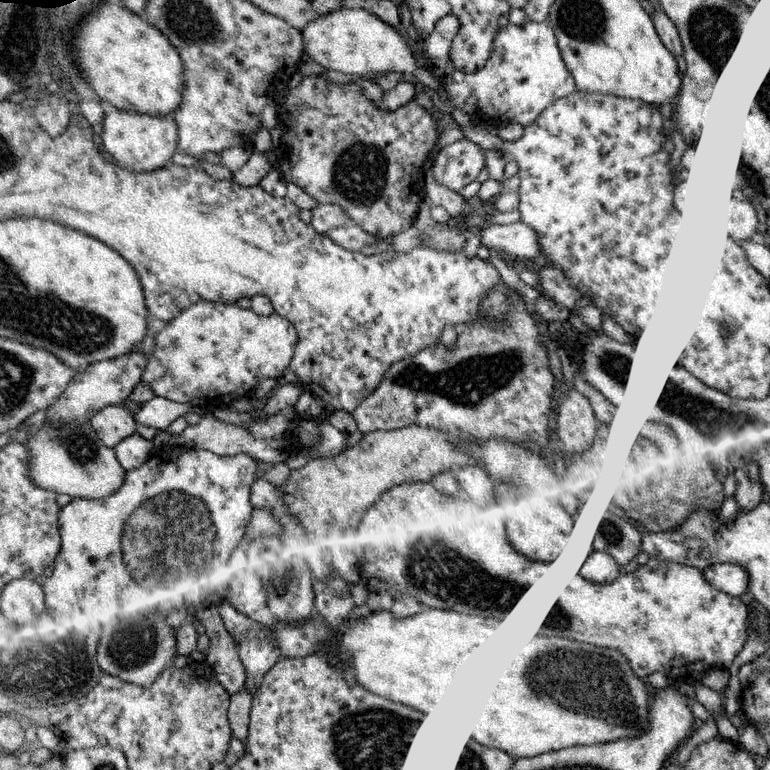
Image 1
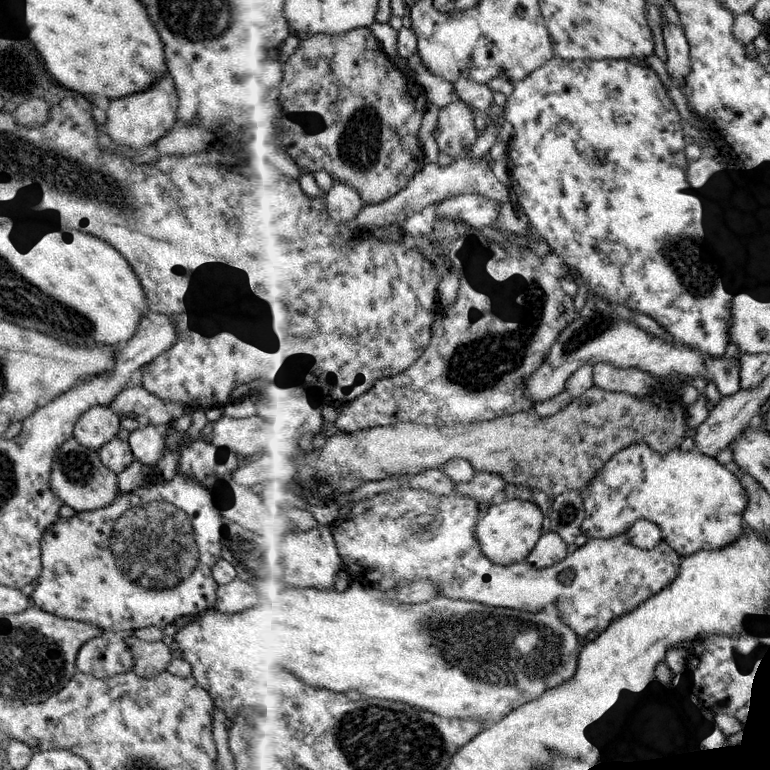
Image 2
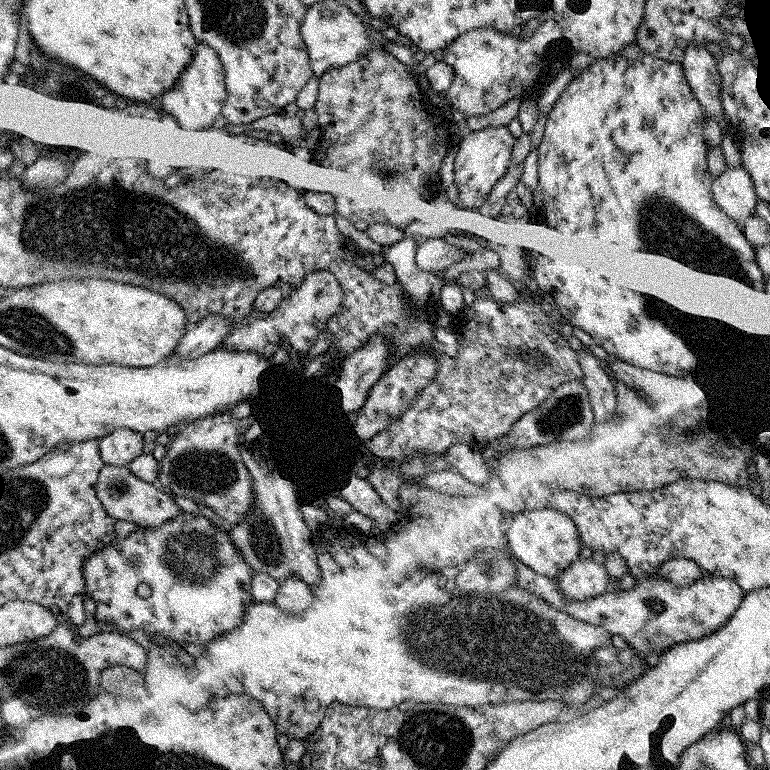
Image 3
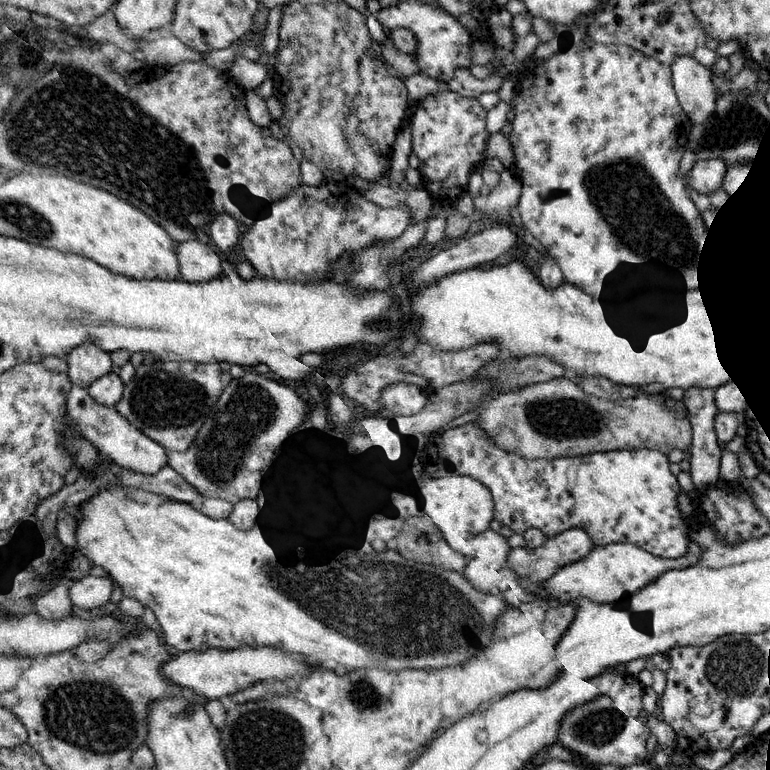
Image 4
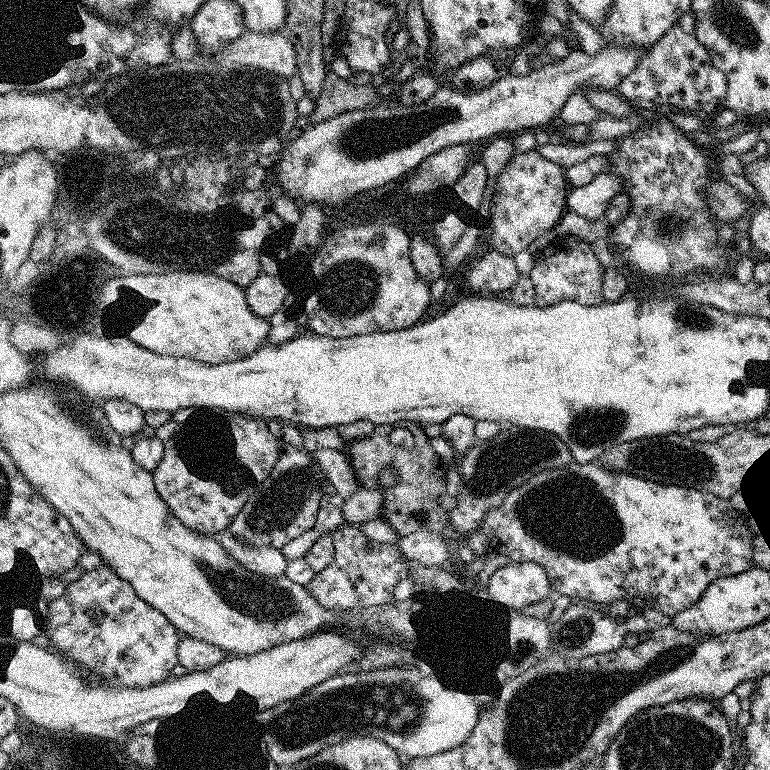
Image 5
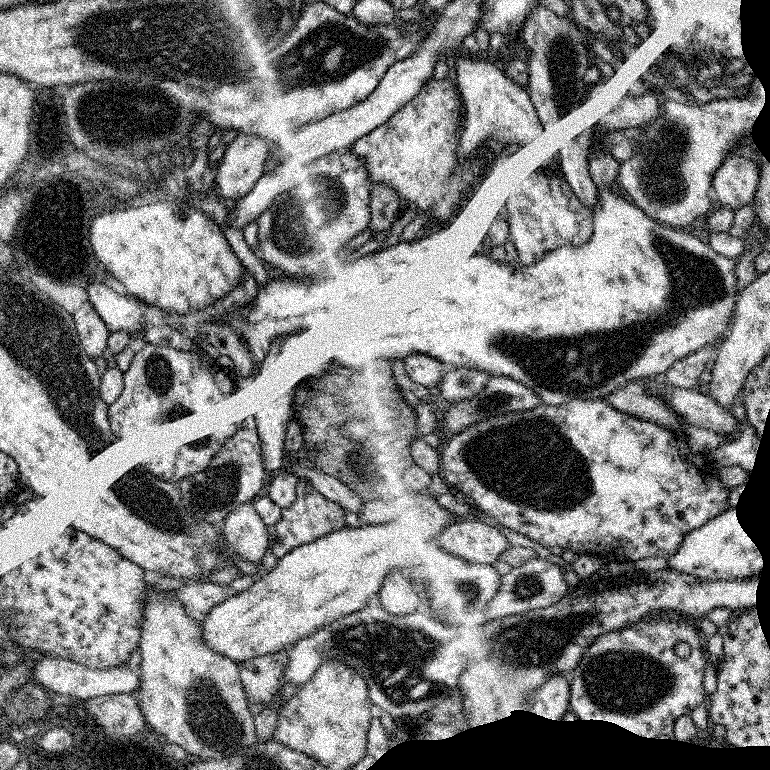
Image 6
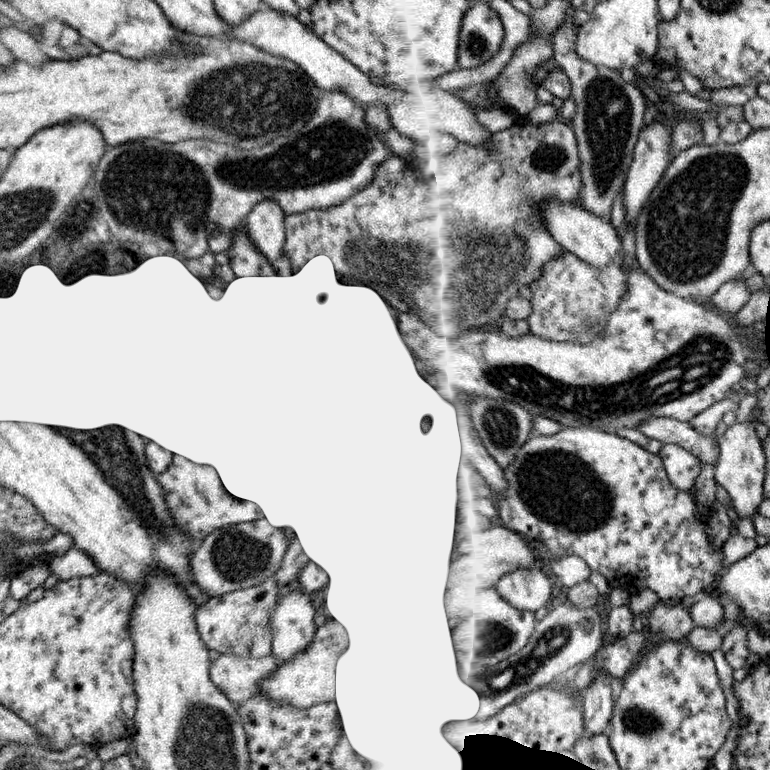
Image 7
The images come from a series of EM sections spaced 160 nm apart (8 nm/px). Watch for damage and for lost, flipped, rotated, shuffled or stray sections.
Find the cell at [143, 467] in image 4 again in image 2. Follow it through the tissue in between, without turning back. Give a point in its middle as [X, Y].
[87, 485]

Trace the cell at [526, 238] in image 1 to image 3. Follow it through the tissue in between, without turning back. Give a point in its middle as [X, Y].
[433, 255]

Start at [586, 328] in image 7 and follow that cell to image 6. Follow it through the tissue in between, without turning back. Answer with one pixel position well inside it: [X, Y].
[543, 210]

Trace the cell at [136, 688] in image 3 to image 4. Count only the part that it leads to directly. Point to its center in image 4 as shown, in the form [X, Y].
[56, 605]

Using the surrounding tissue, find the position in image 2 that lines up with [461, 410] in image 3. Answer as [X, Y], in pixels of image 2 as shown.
[449, 395]

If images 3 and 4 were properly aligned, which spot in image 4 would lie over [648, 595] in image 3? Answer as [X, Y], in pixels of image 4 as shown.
[557, 554]

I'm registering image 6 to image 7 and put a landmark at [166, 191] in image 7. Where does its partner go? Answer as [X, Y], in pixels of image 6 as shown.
[135, 123]

